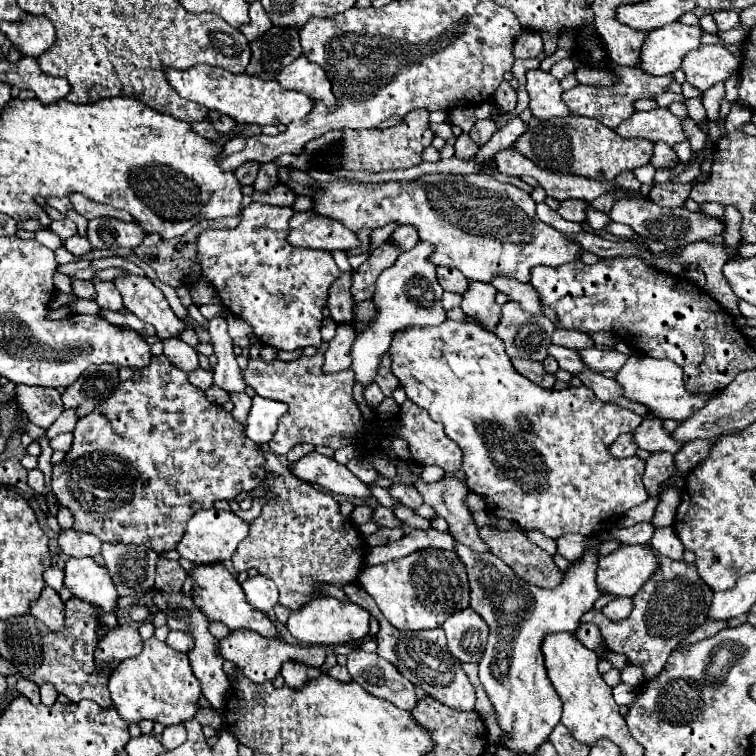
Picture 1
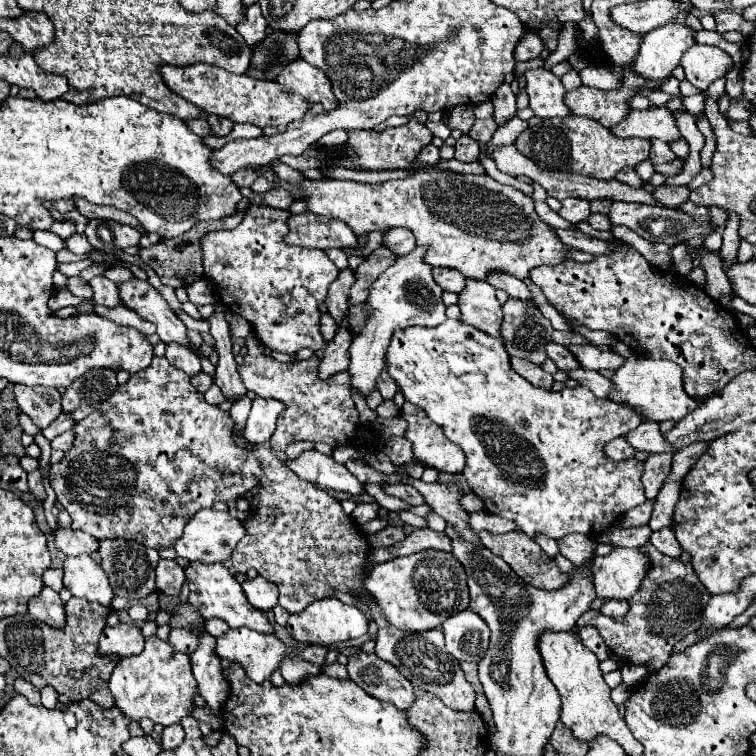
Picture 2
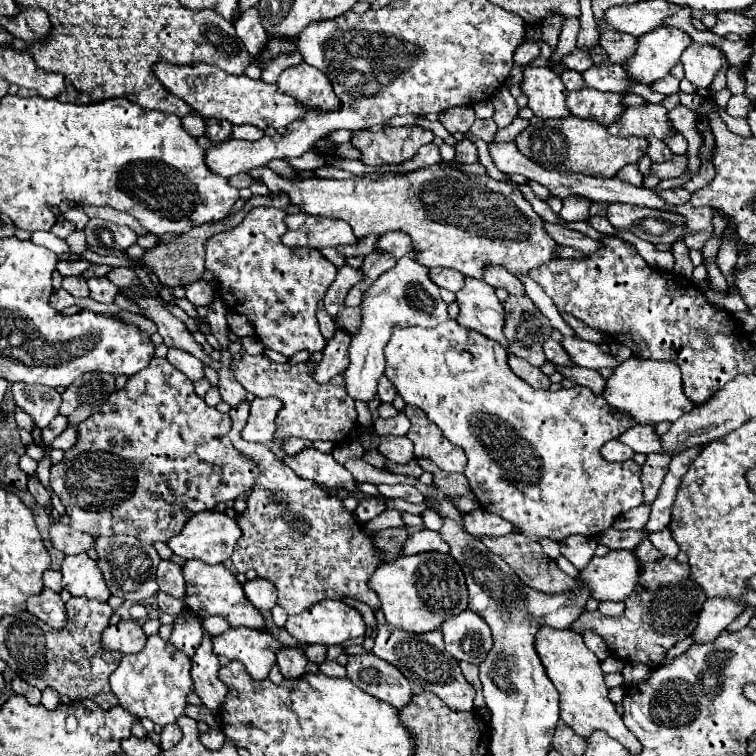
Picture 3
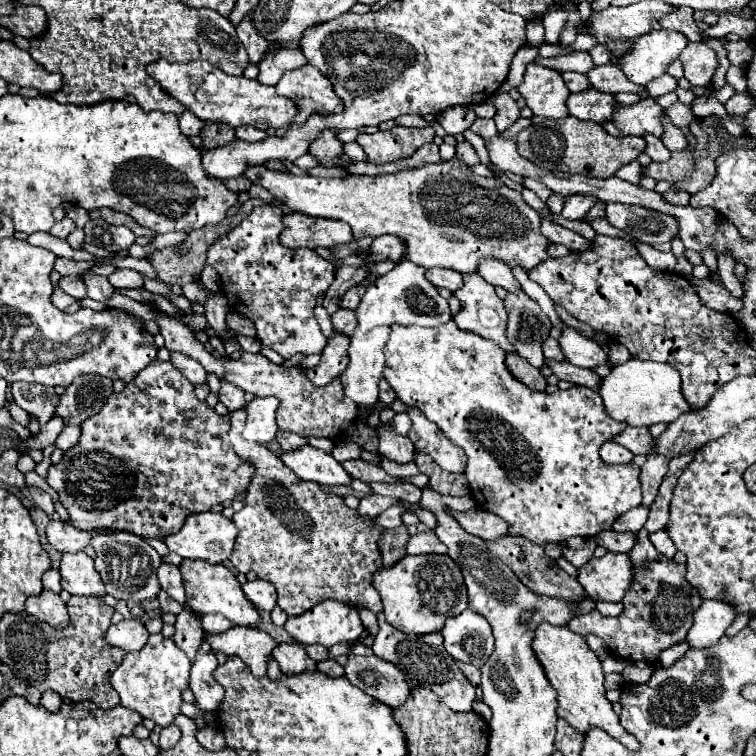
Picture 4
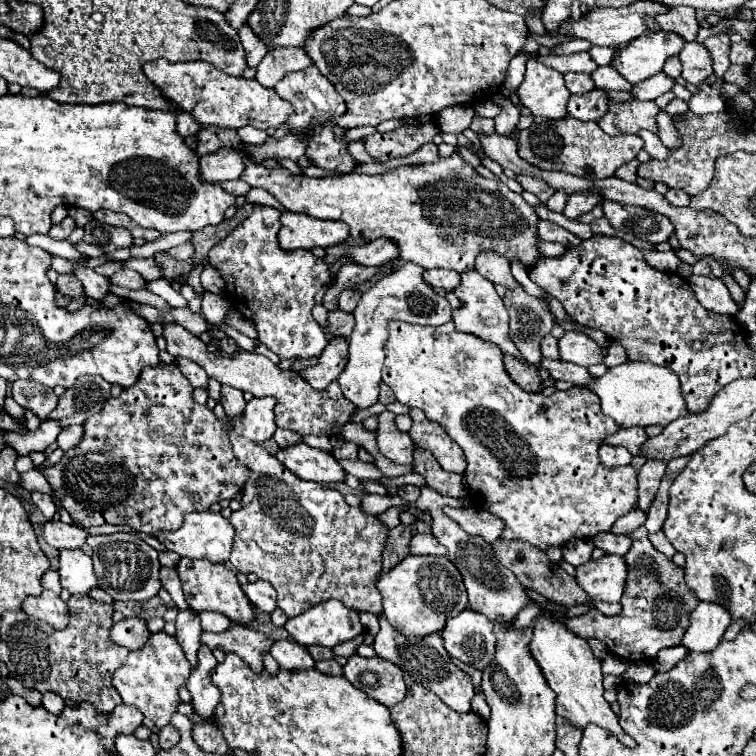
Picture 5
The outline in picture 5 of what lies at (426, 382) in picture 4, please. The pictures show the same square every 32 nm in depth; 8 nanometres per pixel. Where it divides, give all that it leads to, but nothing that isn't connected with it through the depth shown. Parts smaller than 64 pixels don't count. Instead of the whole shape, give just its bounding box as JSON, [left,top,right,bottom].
[382,322,638,550]

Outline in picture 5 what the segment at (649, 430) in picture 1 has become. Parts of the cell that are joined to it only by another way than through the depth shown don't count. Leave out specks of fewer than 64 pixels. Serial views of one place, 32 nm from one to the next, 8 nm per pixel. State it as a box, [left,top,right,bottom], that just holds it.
[604,428,648,456]

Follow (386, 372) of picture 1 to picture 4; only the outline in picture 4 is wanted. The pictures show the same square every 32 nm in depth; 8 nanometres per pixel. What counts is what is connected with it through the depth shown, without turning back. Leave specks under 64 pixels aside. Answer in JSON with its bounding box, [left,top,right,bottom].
[378,378,396,404]

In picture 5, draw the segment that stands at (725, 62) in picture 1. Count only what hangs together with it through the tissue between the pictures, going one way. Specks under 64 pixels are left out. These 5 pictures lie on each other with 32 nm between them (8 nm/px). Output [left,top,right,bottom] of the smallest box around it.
[678,42,714,86]

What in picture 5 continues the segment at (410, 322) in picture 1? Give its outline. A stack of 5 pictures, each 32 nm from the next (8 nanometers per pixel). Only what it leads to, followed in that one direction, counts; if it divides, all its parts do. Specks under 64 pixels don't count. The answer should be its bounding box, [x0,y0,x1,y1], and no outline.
[338,262,452,408]

